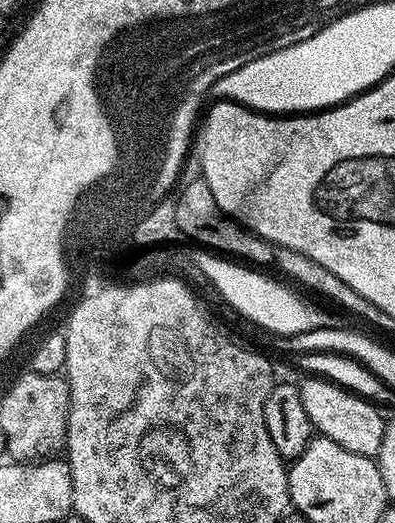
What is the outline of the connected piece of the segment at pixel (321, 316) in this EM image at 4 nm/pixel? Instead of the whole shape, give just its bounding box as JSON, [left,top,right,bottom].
[194,248,336,338]

